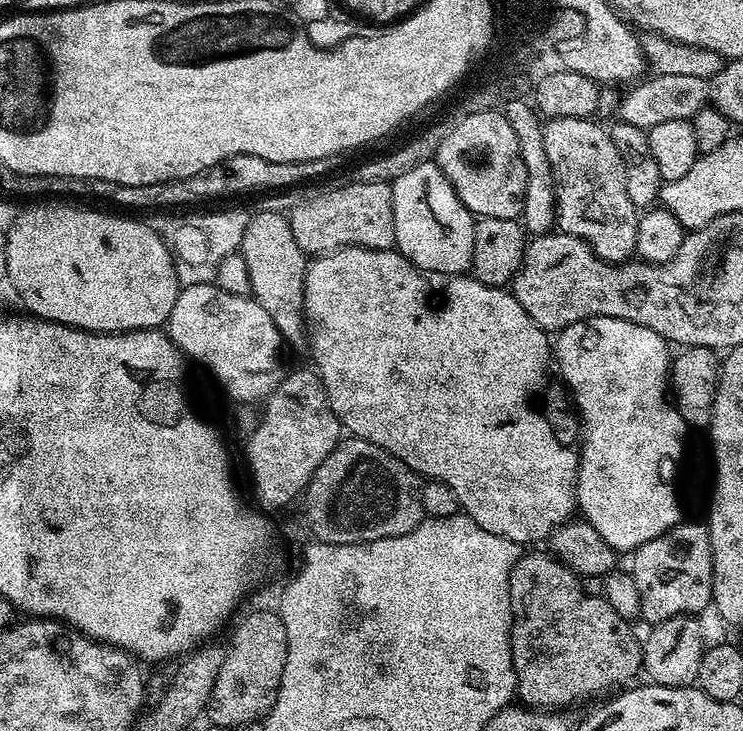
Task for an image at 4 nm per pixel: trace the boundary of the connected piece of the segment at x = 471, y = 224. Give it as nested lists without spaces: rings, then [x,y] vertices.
[[[425,162],[406,170],[391,181],[394,206],[395,251],[425,274],[450,276],[469,271],[474,250],[476,220],[435,162]]]

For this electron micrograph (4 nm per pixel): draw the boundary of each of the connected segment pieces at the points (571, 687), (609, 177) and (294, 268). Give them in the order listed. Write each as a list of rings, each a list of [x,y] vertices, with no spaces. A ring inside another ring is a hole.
[[[528,550],[520,557],[520,561],[514,566],[514,570],[510,574],[510,606],[512,607],[512,633],[510,634],[510,646],[512,647],[512,665],[514,666],[514,674],[516,675],[516,696],[521,705],[537,710],[564,710],[575,700],[580,700],[583,696],[592,696],[595,692],[604,692],[607,688],[616,688],[612,690],[620,690],[625,686],[631,685],[632,680],[642,672],[644,662],[644,650],[642,647],[641,637],[632,633],[633,625],[629,621],[624,620],[618,614],[618,610],[614,610],[614,606],[610,606],[610,602],[605,600],[603,595],[597,594],[595,591],[584,589],[585,581],[577,576],[575,572],[571,572],[561,560],[557,560],[555,556],[544,552],[532,552],[536,550]]]
[[[554,118],[544,125],[546,154],[550,158],[550,170],[554,170],[556,222],[559,231],[567,236],[585,240],[598,258],[609,264],[623,264],[636,256],[638,209],[630,202],[630,194],[626,194],[626,170],[622,166],[622,154],[618,154],[618,146],[612,141],[612,133],[596,122],[592,118]]]
[[[261,210],[249,219],[246,234],[240,243],[240,256],[246,258],[250,273],[250,293],[274,318],[285,345],[305,343],[306,317],[304,314],[304,275],[308,269],[306,253],[294,242],[294,230],[290,230],[288,216],[283,212]]]

